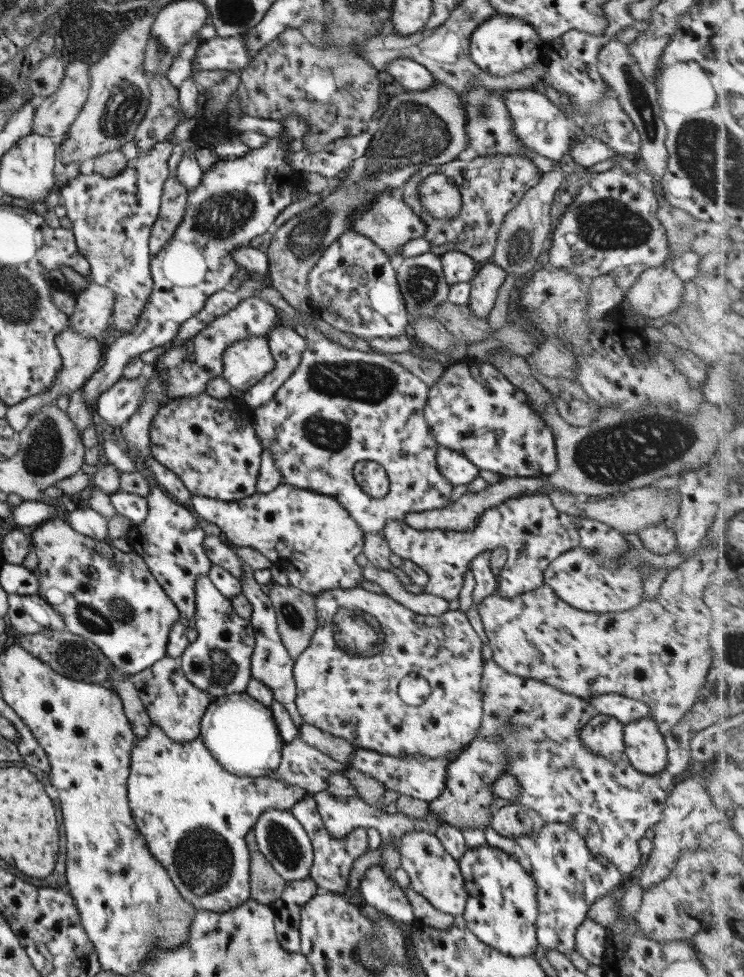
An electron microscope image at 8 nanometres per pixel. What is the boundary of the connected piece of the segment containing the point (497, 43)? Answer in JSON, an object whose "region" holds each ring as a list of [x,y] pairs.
{"region":[[[500,15],[484,21],[477,30],[474,30],[470,38],[469,49],[471,60],[478,66],[478,69],[498,77],[522,73],[530,66],[534,69],[535,65],[542,63],[546,57],[546,44],[528,21]]]}

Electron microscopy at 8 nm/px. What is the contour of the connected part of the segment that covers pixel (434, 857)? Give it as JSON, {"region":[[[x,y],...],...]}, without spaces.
{"region":[[[424,830],[406,832],[396,847],[401,855],[401,867],[408,873],[412,889],[443,913],[452,916],[463,914],[468,899],[464,877],[458,860],[444,849],[435,833],[426,833]]]}

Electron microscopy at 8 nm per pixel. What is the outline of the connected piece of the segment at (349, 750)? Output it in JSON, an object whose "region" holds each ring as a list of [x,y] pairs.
{"region":[[[304,723],[299,727],[298,737],[302,737],[302,740],[310,743],[314,748],[322,751],[322,753],[334,757],[334,759],[345,766],[346,769],[352,768],[351,759],[355,748],[348,740],[338,738],[338,736],[324,732],[308,723]]]}

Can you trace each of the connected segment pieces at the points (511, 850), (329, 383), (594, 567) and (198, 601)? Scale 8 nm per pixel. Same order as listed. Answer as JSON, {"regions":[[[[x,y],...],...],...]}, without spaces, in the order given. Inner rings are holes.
{"regions":[[[[545,823],[538,834],[506,838],[491,826],[485,828],[486,842],[515,858],[536,880],[538,918],[536,934],[540,946],[556,949],[565,955],[575,950],[575,934],[585,921],[590,906],[602,895],[623,885],[620,869],[604,855],[594,855],[586,840],[570,825]]],[[[312,322],[304,324],[304,326],[306,326],[305,339],[307,343],[298,368],[288,377],[288,380],[282,386],[278,387],[274,398],[270,402],[251,411],[252,424],[254,430],[256,430],[262,449],[270,452],[276,468],[282,474],[283,482],[298,489],[334,498],[350,514],[350,517],[360,526],[360,529],[364,533],[383,535],[384,528],[389,521],[404,523],[408,514],[449,507],[450,494],[454,487],[438,472],[437,454],[439,444],[436,442],[434,435],[432,435],[430,425],[428,425],[424,416],[424,406],[426,398],[428,398],[429,386],[426,386],[426,383],[422,379],[419,379],[412,372],[408,371],[405,366],[394,361],[392,355],[349,349],[324,336],[316,326],[312,326]],[[360,460],[378,462],[386,471],[390,480],[390,491],[383,499],[373,499],[372,496],[366,494],[359,484],[356,483],[354,475],[352,475],[352,469],[354,468],[354,464],[360,462]]],[[[574,548],[556,558],[544,572],[544,584],[550,586],[566,604],[584,612],[599,614],[618,613],[622,610],[632,610],[644,599],[642,582],[645,579],[645,569],[637,557],[628,554],[626,564],[610,570],[602,567],[596,555]]],[[[207,575],[196,577],[195,604],[196,613],[190,626],[196,628],[198,637],[186,647],[186,650],[180,656],[182,672],[196,688],[208,690],[213,699],[228,694],[244,693],[247,684],[253,680],[252,675],[250,675],[249,663],[254,652],[255,633],[251,622],[243,620],[235,614],[231,601],[214,586],[214,583]]]]}

